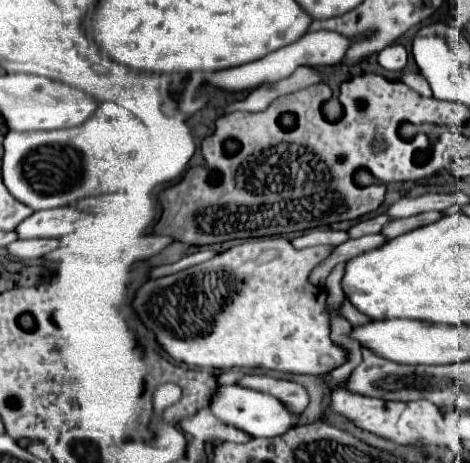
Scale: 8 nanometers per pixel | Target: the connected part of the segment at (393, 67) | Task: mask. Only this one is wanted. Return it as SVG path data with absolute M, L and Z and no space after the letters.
M387 46L379 52L377 58L379 58L379 64L391 72L399 72L407 64L407 52L403 46Z

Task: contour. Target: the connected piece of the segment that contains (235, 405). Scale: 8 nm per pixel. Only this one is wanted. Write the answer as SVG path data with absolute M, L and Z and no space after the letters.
M219 386L211 400L209 400L209 412L219 418L225 424L231 424L237 430L247 432L251 438L273 438L283 434L287 428L293 428L297 422L297 414L291 414L285 410L281 402L277 402L273 396L247 390L241 386Z

